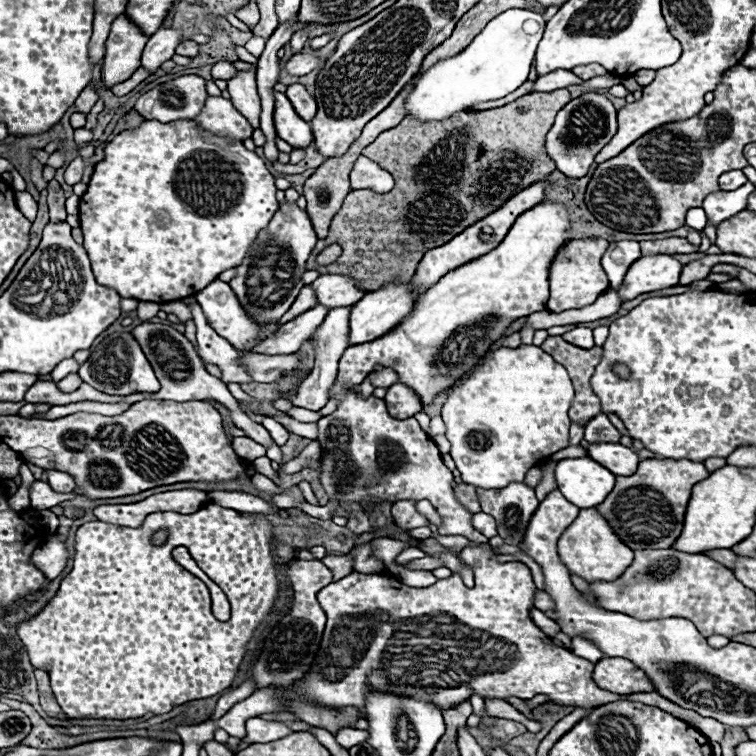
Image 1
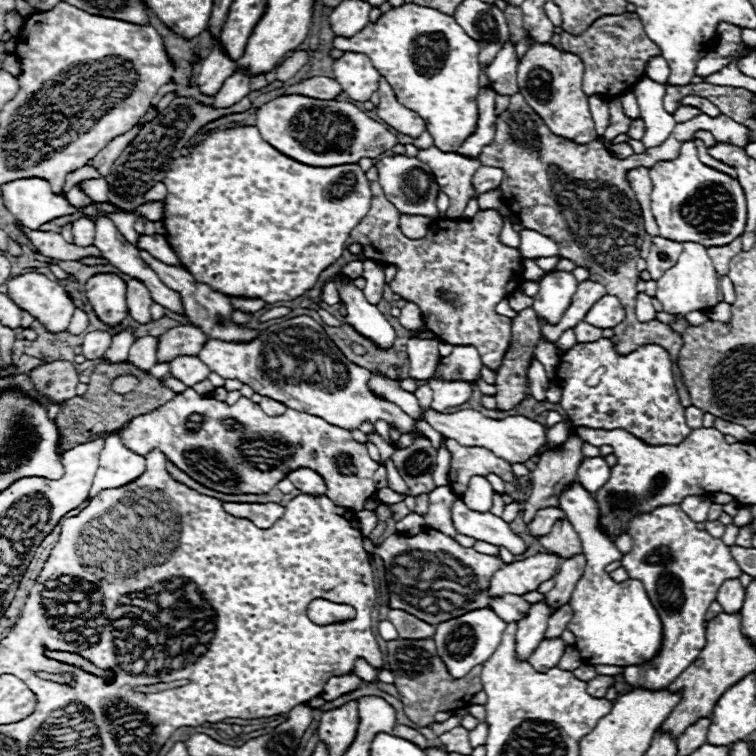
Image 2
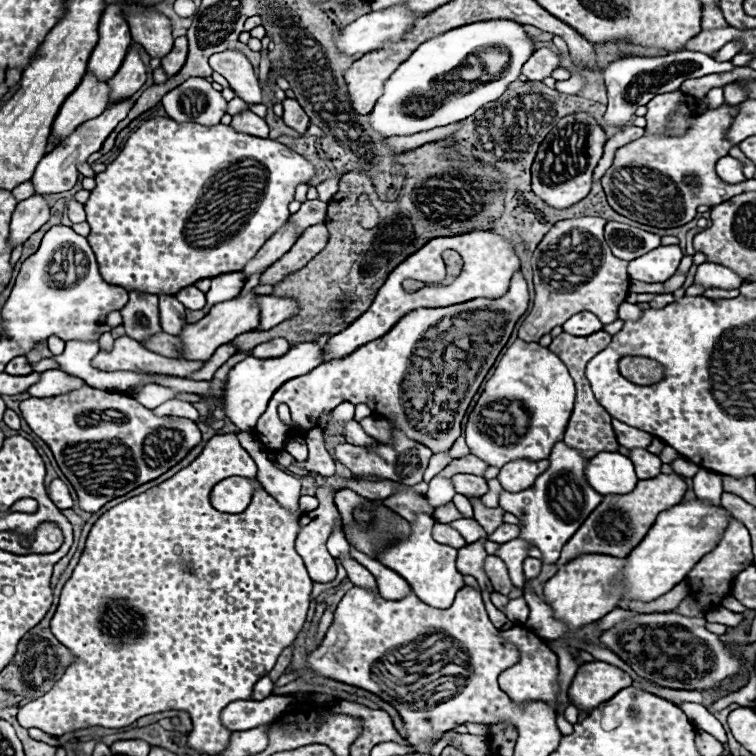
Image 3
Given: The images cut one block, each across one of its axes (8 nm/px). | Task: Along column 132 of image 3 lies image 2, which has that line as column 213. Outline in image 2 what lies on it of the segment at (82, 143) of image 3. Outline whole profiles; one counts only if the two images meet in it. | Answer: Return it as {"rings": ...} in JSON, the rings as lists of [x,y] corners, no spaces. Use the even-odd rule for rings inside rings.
{"rings":[[[234,72],[230,78],[226,78],[222,90],[212,98],[212,106],[216,108],[228,108],[236,102],[240,102],[250,92],[250,76],[244,72]]]}

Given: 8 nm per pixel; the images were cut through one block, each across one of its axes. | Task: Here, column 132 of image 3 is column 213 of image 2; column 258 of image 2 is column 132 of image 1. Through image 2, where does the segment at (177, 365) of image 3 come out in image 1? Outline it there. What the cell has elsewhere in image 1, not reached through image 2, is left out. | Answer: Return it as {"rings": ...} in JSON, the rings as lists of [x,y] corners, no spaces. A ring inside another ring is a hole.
{"rings":[[[114,332],[106,336],[98,346],[92,348],[88,360],[80,366],[78,374],[86,384],[106,394],[130,396],[136,392],[156,392],[160,388],[150,362],[146,360],[140,344],[130,332]]]}

